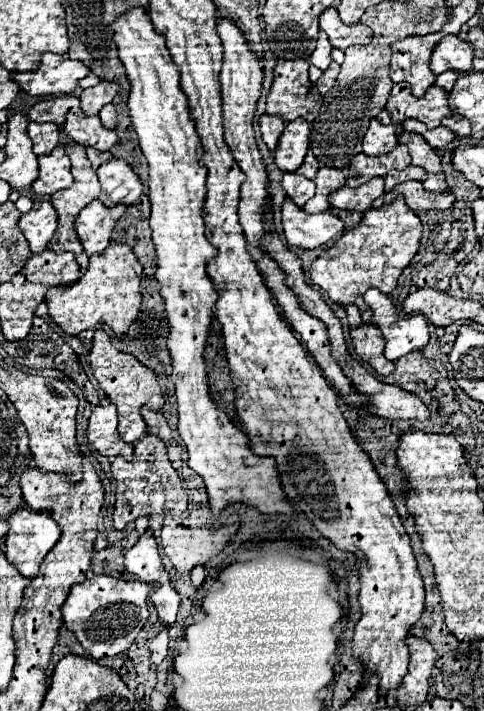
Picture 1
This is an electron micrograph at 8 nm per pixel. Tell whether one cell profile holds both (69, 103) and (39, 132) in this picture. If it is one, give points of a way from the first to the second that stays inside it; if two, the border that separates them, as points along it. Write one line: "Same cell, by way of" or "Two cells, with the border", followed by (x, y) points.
Two cells, with the border (30, 121), (34, 121), (37, 123), (51, 122), (56, 123), (58, 126), (61, 127)

